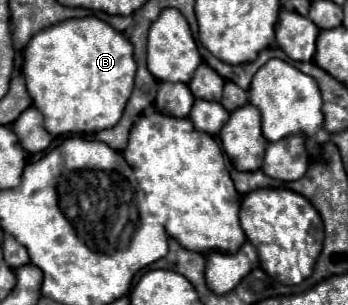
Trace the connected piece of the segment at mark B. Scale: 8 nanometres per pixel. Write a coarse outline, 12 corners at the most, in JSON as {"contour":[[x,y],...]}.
{"contour":[[63,20],[25,48],[51,136],[113,128],[137,64],[123,32]]}

